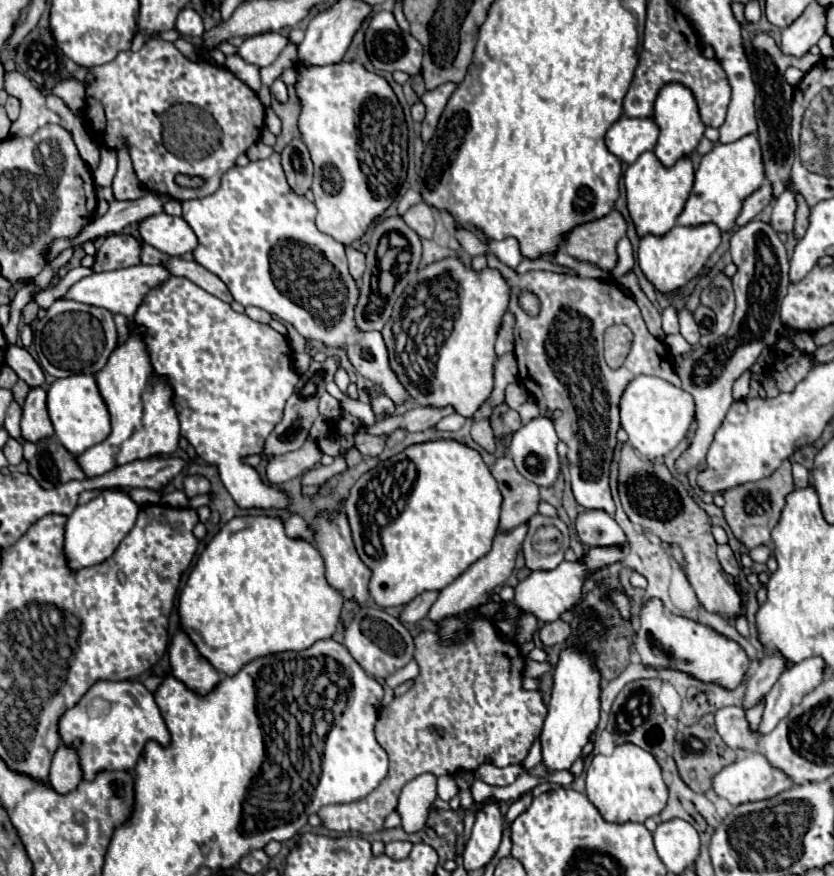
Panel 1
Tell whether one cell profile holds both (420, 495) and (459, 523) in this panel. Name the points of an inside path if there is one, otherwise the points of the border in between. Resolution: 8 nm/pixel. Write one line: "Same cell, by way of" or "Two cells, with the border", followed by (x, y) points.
Same cell, by way of (447, 511)

